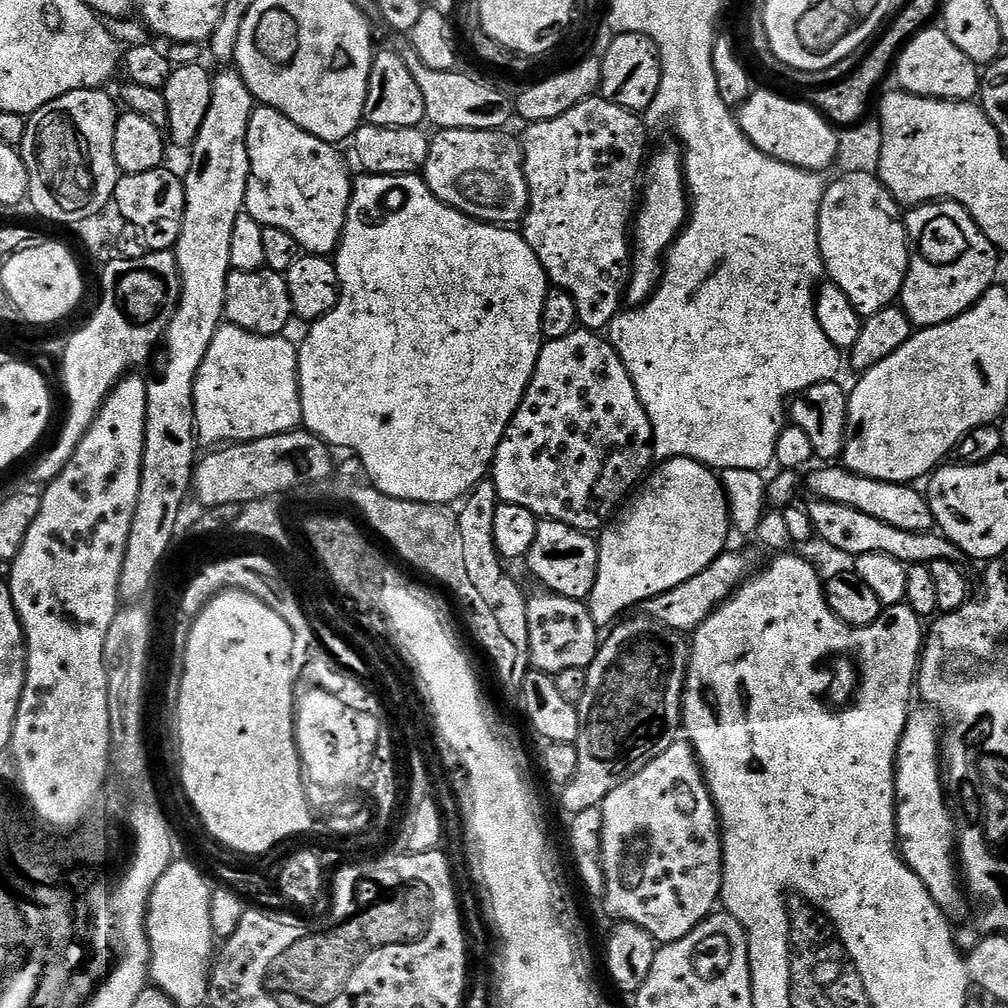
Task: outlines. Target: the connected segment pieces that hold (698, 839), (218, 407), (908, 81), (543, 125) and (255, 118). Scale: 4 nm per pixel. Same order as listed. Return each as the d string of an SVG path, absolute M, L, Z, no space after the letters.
M677 739L676 743L670 746L670 750L658 754L658 758L650 760L645 768L638 770L638 774L626 778L618 787L610 790L610 794L600 805L599 810L602 814L602 830L600 831L602 862L600 864L604 867L604 895L602 897L604 906L602 908L605 913L611 915L616 922L642 926L642 930L646 930L652 935L653 940L661 945L674 942L678 938L686 938L690 930L698 927L707 916L713 915L720 900L720 887L724 881L724 842L720 834L720 818L716 815L716 804L712 801L708 784L704 781L704 771L700 769L696 752L687 739Z
M224 322L202 358L198 378L194 386L194 414L196 434L208 446L243 444L258 438L270 438L283 432L294 432L302 424L302 402L300 401L300 354L295 343L287 340L287 335L259 336L250 334L238 326Z
M929 26L917 34L913 40L904 45L895 65L894 76L900 79L899 87L905 92L913 92L915 96L929 96L935 100L967 100L971 101L980 91L981 73L977 65L972 63L954 42L945 34L943 27Z
M597 94L590 97L589 100L578 102L578 106L566 110L566 114L562 114L558 118L550 118L546 122L538 122L537 124L528 124L525 127L524 140L522 139L524 177L528 183L528 213L526 213L522 221L522 235L525 242L534 250L534 254L538 254L538 258L544 267L544 273L547 274L549 281L555 287L561 288L563 292L570 294L574 298L576 319L579 327L590 332L599 333L601 330L607 329L608 323L621 312L622 301L626 296L628 277L632 266L630 225L633 223L634 209L638 204L638 185L641 183L642 173L646 168L646 157L650 152L650 147L648 148L648 132L644 129L644 124L640 120L643 119L637 113L626 110L622 106L605 100L603 96Z
M253 107L248 127L250 178L244 199L247 215L265 228L286 230L305 253L331 257L340 246L354 187L340 150L335 144L314 138L314 134L302 130L278 110Z

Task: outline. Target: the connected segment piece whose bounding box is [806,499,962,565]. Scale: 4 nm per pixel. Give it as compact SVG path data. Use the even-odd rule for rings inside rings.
M813 499L806 511L812 523L812 531L819 535L832 548L845 552L849 558L862 554L890 554L890 558L898 558L903 564L933 564L935 560L959 561L962 553L949 540L931 532L907 532L894 526L886 526L886 522L878 522L878 518L870 518L870 514L862 514L850 506L838 506L834 502Z

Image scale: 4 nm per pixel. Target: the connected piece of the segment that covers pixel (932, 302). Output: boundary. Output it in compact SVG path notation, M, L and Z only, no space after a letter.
M933 202L913 207L909 212L912 213L906 216L910 245L908 273L900 291L898 304L917 329L932 328L935 324L961 316L966 309L977 304L989 288L993 287L995 280L992 279L996 276L998 249L989 242L986 234L982 234L982 230L978 230L974 218L970 218L968 211L960 204Z

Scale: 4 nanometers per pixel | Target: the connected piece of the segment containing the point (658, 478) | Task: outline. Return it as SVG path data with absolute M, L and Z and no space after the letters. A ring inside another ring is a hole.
M685 456L665 460L659 467L639 485L635 495L599 533L598 578L586 601L590 618L594 618L597 629L604 630L615 625L627 613L624 612L627 608L635 604L636 607L642 606L650 598L666 594L666 590L674 590L674 586L682 586L682 582L690 582L690 578L706 570L706 566L710 566L725 551L727 544L724 543L728 540L728 500L716 477L719 475L713 469Z

